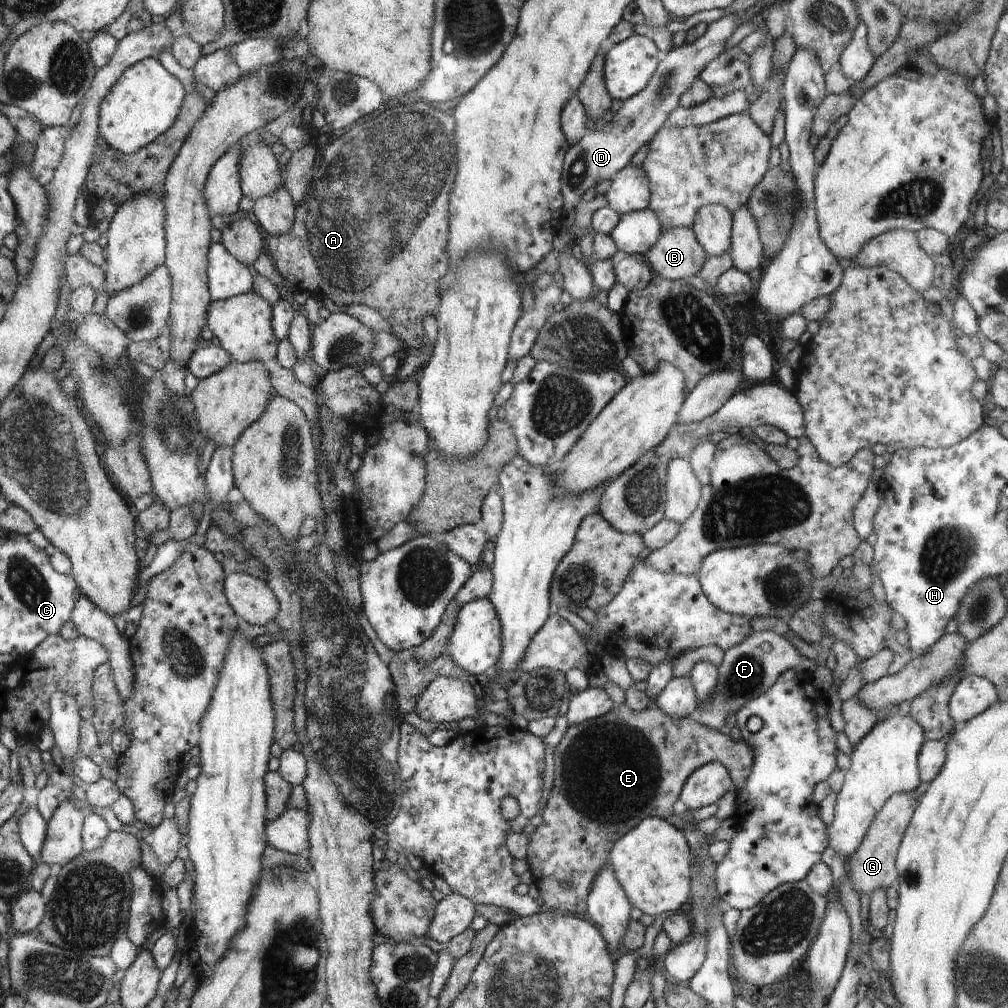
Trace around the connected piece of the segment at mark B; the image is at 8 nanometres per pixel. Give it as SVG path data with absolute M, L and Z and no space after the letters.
M686 227L664 228L656 244L646 253L654 274L673 281L696 276L707 257L694 231Z

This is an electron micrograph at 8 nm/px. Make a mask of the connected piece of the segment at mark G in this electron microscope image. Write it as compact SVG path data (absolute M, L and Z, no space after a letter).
M913 792L892 795L874 817L860 846L849 858L849 864L846 863L849 879L857 892L871 894L877 888L887 889L896 885L898 871L895 864L898 847L916 810L918 798L920 796L915 796Z

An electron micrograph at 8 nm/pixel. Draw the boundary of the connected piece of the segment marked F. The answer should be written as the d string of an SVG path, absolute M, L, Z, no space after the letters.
M754 631L741 643L725 650L724 659L719 667L719 676L714 690L703 701L698 703L700 722L708 728L719 731L728 716L748 704L749 699L764 694L778 677L790 669L802 669L813 672L818 662L807 659L796 651L796 648L785 638L774 631Z

